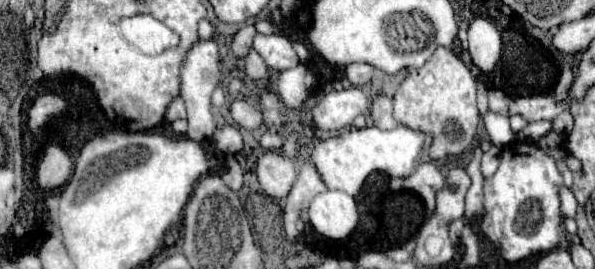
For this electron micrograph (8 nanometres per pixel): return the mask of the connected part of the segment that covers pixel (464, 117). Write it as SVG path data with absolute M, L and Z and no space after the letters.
M438 48L418 70L410 70L394 96L394 118L426 136L430 136L428 160L446 160L460 156L476 142L480 112L476 106L476 78L464 62L448 48Z

